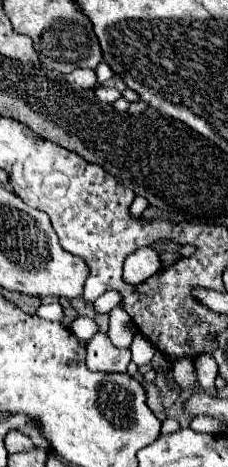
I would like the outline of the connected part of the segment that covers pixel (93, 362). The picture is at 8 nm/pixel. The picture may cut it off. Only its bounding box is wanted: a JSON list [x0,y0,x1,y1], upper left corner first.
[86,333,130,373]

